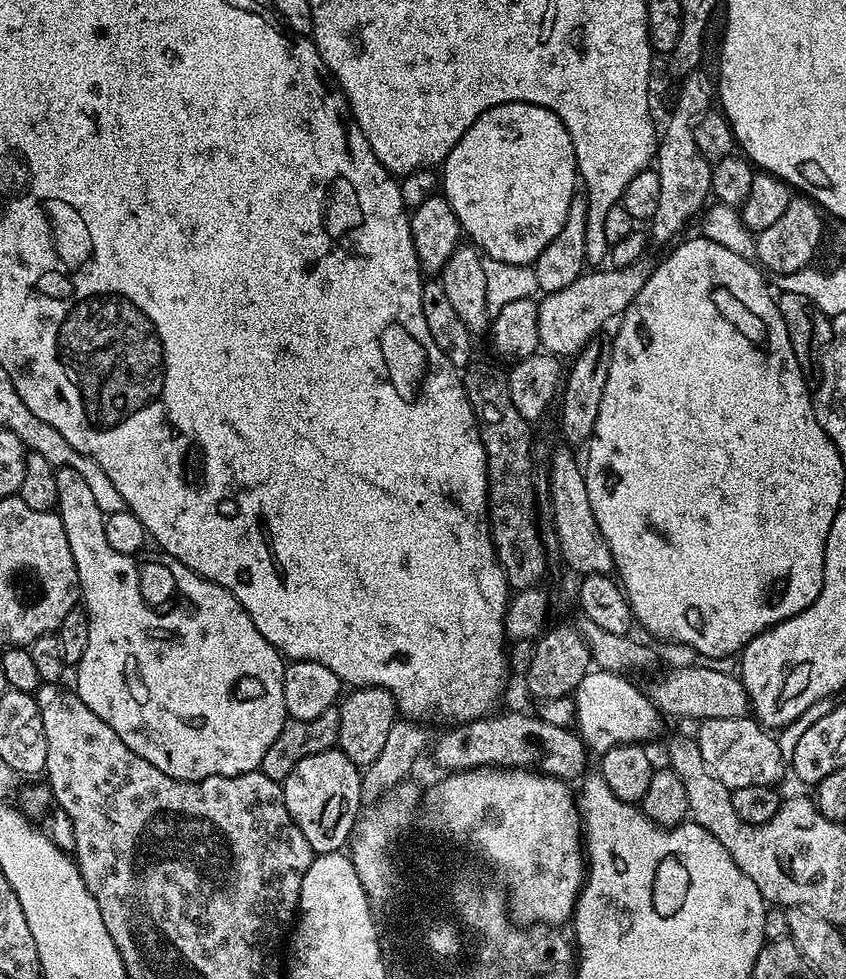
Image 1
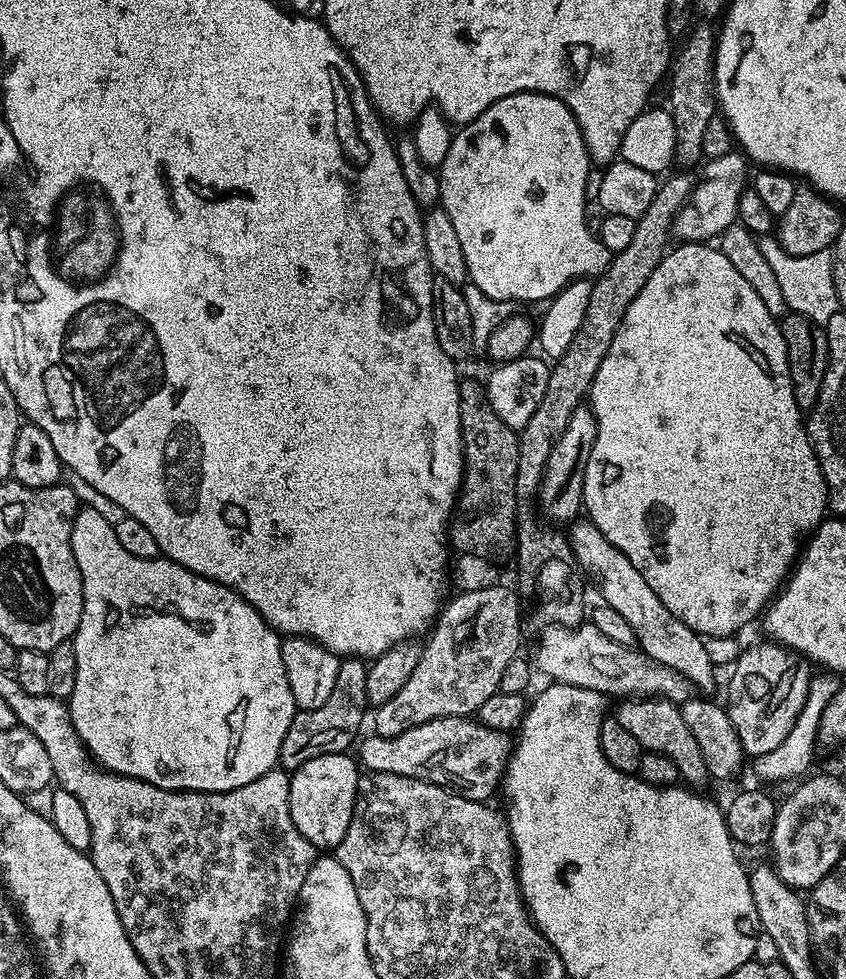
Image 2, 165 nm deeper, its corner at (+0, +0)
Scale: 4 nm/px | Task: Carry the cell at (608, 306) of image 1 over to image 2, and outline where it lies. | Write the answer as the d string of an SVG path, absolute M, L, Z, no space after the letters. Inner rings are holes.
M733 150L730 154L722 154L722 158L708 160L705 165L704 177L695 181L687 204L682 206L672 224L677 241L690 244L712 242L731 224L737 223L738 204L750 184L749 161L739 151Z

